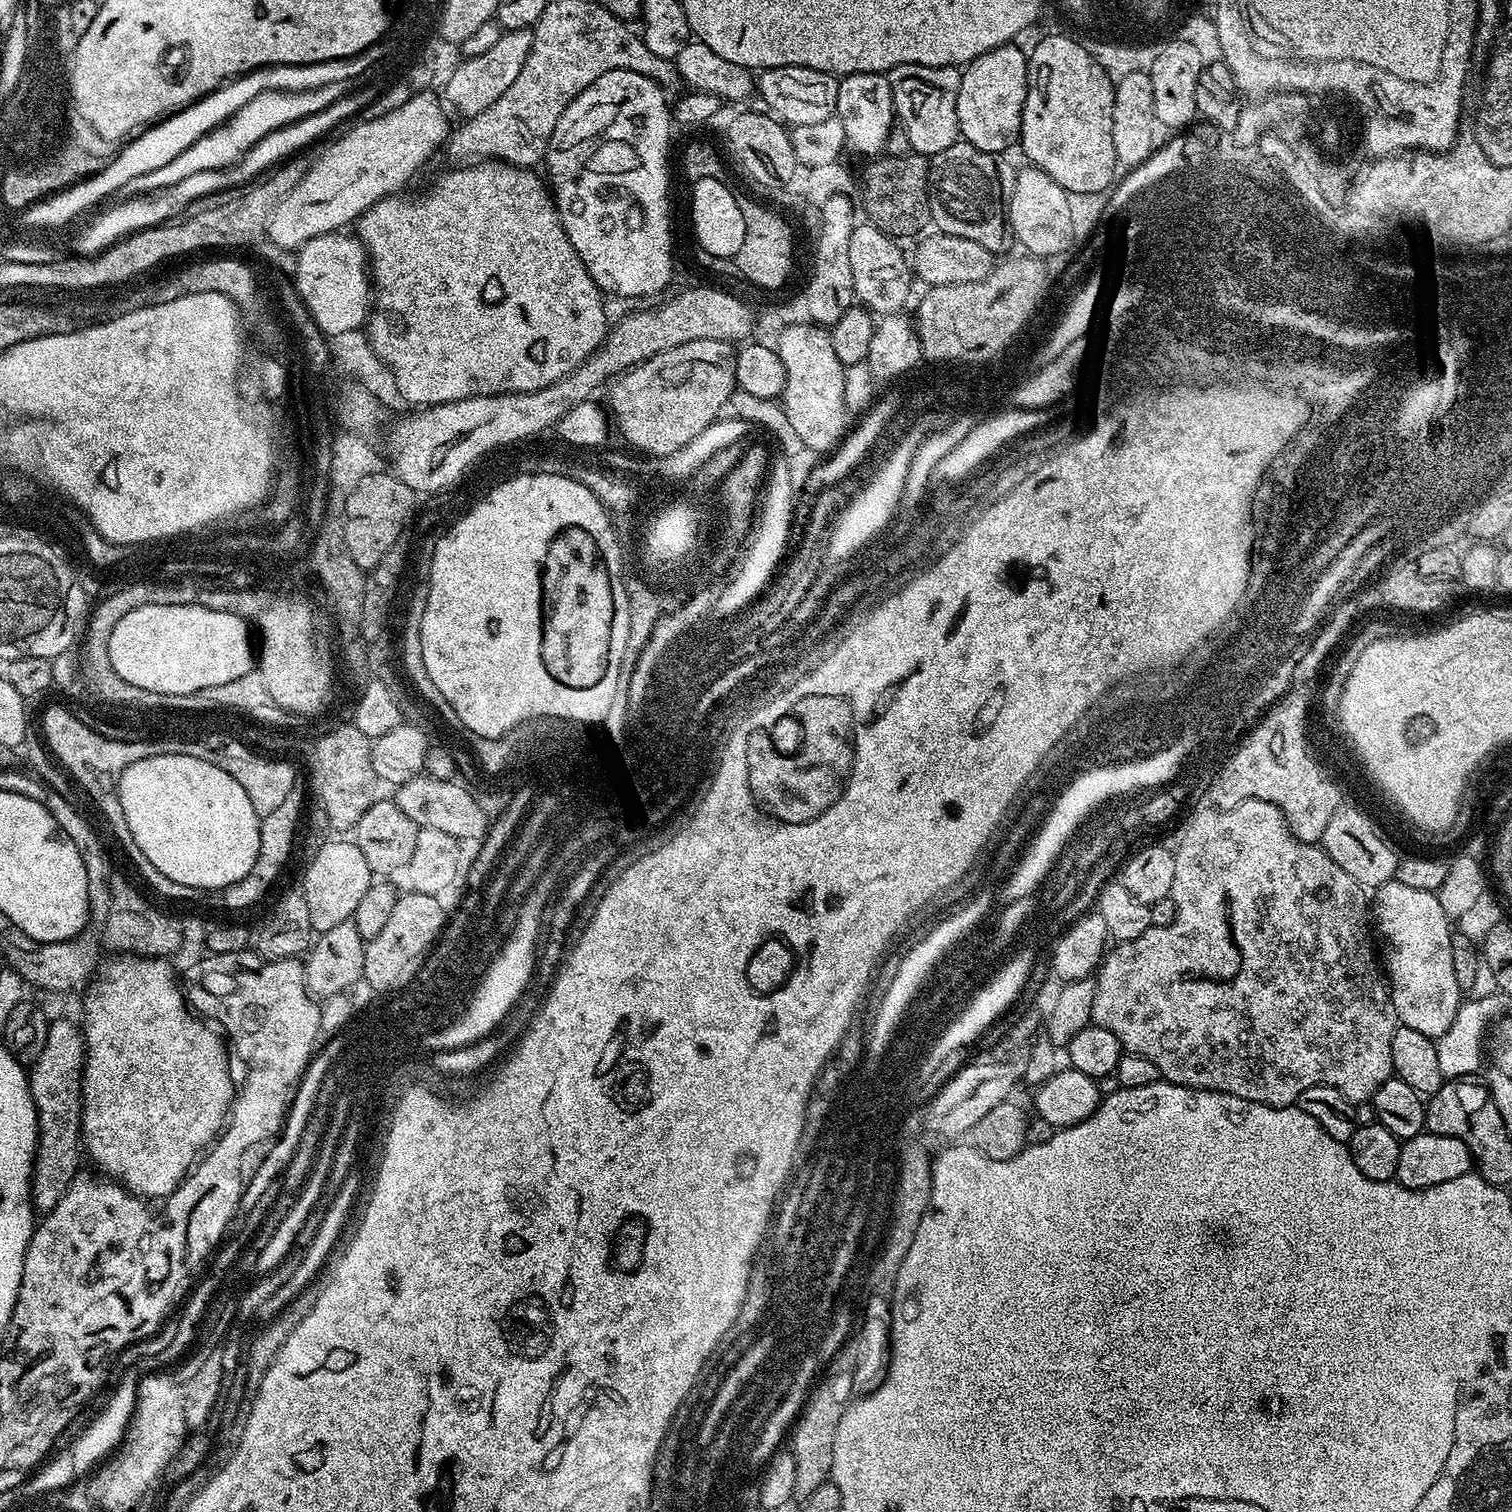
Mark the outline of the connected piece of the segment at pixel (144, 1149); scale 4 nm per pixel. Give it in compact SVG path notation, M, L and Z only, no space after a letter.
M116 954L111 958L113 960L106 962L104 960L99 965L94 979L88 984L82 996L84 997L84 1020L82 1019L84 1077L80 1091L82 1098L82 1126L80 1127L82 1148L87 1159L89 1156L101 1168L97 1169L107 1179L115 1180L123 1188L141 1198L149 1198L148 1196L167 1198L184 1181L190 1169L197 1163L201 1153L219 1137L229 1119L234 1095L234 1080L232 1084L232 1072L228 1069L230 1052L226 1047L225 1037L215 1027L209 1026L203 1019L197 1018L190 1011L190 1005L182 991L181 981L178 976L172 973L172 968L168 965L171 963L167 959L155 956L133 956L131 954Z

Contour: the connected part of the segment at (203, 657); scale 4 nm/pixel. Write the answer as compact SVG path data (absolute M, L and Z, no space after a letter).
M186 604L186 605L146 605L141 609L130 611L130 614L126 614L117 626L114 627L114 632L110 634L109 640L109 654L107 656L107 663L112 663L112 672L120 679L124 679L130 686L141 687L142 690L153 691L154 694L162 695L192 695L195 692L207 692L209 690L220 690L223 684L226 686L232 686L236 680L242 679L242 677L248 674L254 665L254 642L252 646L252 640L248 637L248 631L250 631L250 625L248 621L243 618L235 616L232 613L219 612L214 609L207 609L206 606L198 604Z

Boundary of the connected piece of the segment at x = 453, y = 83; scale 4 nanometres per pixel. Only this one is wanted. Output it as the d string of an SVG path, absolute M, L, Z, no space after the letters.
M529 29L505 31L498 38L498 43L491 50L486 50L486 54L469 56L463 62L457 63L450 80L442 87L442 96L447 107L453 113L461 112L461 117L464 118L482 114L482 110L498 102L498 98L502 98L502 94L506 94L506 89L514 83L514 78L518 78L522 66L526 66L531 45L532 34Z

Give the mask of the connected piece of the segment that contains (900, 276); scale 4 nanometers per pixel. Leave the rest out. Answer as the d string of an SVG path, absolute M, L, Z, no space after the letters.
M871 222L857 223L850 236L850 265L855 299L873 314L896 314L908 300L914 283L909 257L893 237Z

